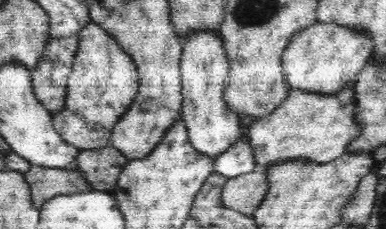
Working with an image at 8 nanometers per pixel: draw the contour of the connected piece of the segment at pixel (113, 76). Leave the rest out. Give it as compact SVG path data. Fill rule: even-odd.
M90 22L79 30L78 50L66 88L65 108L59 114L54 114L53 118L53 125L58 135L65 143L76 146L79 151L102 148L109 145L113 126L123 114L126 114L136 98L139 90L138 67L133 58L122 49L122 45L118 44L110 33L102 29L100 25Z

